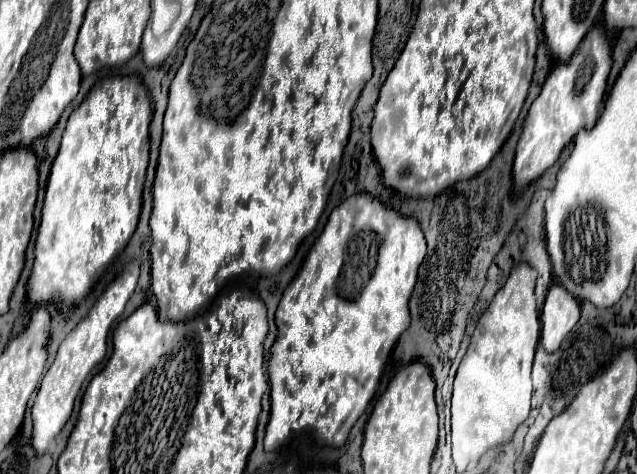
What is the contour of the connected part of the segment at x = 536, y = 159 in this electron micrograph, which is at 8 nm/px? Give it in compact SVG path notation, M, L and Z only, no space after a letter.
M593 27L583 37L577 53L565 63L555 63L547 75L539 97L529 107L527 119L523 123L523 133L517 143L515 163L513 163L513 183L519 193L533 179L539 179L545 169L549 169L561 149L577 135L579 129L591 129L599 119L599 105L605 95L607 77L611 71L611 43L603 27Z

